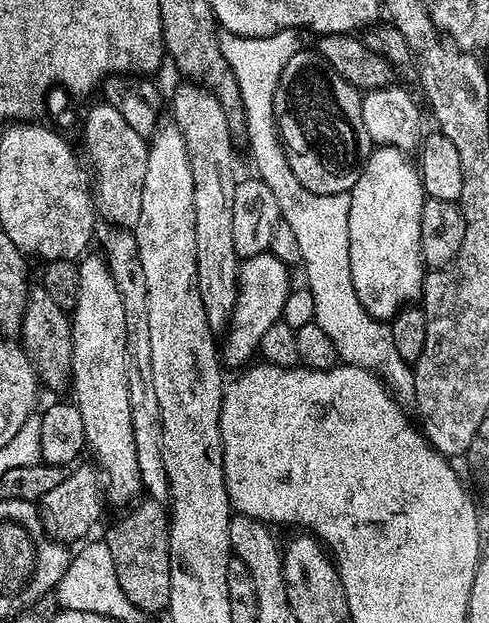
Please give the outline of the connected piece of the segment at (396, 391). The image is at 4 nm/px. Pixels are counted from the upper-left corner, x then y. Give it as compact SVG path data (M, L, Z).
M285 27L264 37L244 37L223 30L218 36L220 49L240 85L244 105L246 130L244 138L250 142L250 159L254 162L257 178L272 189L278 202L280 219L288 223L295 234L301 255L301 266L306 266L305 286L310 288L314 302L314 322L332 337L334 354L345 366L363 367L372 371L390 389L390 394L403 405L414 402L414 369L400 357L390 336L389 322L374 319L356 297L352 286L352 269L348 257L349 194L317 195L304 187L288 165L286 148L278 136L278 122L274 119L274 98L284 65L300 49L299 32Z

